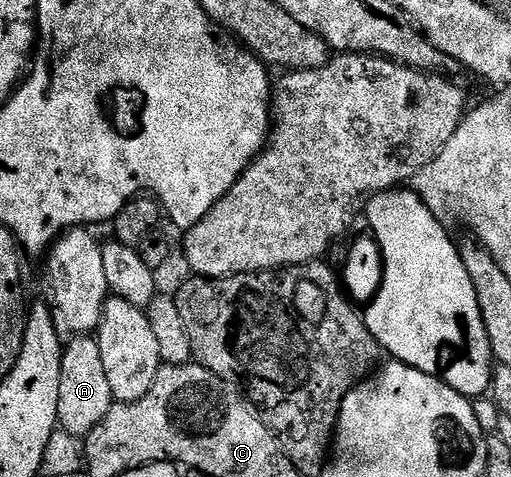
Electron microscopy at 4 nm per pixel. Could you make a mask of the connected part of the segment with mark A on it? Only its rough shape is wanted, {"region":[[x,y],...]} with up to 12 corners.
{"region":[[97,338],[64,345],[58,425],[83,439],[114,400]]}

